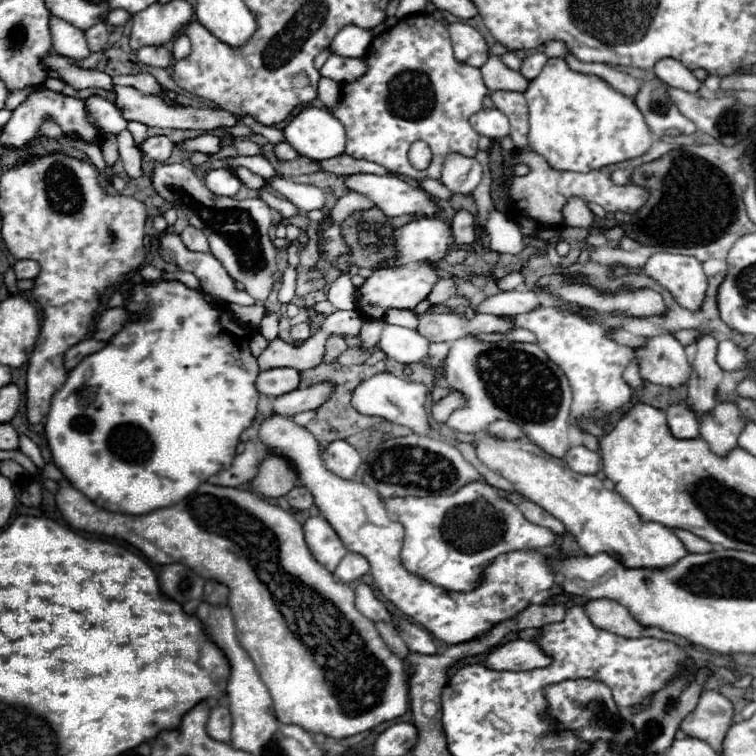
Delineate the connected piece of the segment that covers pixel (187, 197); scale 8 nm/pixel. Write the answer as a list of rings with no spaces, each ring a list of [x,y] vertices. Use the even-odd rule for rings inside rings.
[[[159,163],[153,171],[153,189],[177,209],[183,209],[189,223],[205,233],[211,253],[223,263],[231,279],[243,283],[245,291],[251,293],[255,301],[265,301],[269,297],[273,291],[277,259],[275,247],[267,235],[267,229],[271,227],[271,209],[263,199],[237,201],[233,197],[219,197],[207,189],[193,169],[179,163]]]

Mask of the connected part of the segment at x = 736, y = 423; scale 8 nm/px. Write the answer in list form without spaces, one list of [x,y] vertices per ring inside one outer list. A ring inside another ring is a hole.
[[[721,401],[701,421],[701,437],[709,443],[711,451],[725,455],[735,449],[737,437],[743,429],[743,415],[733,401]]]

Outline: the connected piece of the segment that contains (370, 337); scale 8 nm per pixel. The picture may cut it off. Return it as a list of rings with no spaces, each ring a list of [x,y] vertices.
[[[365,321],[363,327],[361,327],[361,349],[363,351],[369,351],[371,347],[375,347],[379,343],[379,335],[381,335],[381,329],[385,327],[385,321]]]

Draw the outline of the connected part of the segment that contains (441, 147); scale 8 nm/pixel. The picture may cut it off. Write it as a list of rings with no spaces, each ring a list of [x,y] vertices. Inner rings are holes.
[[[417,13],[401,19],[393,29],[377,35],[367,51],[369,71],[357,79],[355,83],[343,85],[341,103],[335,107],[333,115],[343,123],[347,131],[345,153],[355,159],[367,159],[383,165],[393,173],[401,173],[405,177],[421,179],[437,179],[441,175],[441,163],[449,153],[463,153],[467,157],[475,157],[479,133],[469,125],[469,117],[481,109],[483,97],[489,93],[481,69],[463,65],[453,57],[453,47],[447,29],[429,13]],[[415,141],[425,141],[433,151],[433,161],[425,171],[417,171],[411,167],[407,159],[407,151]]]

